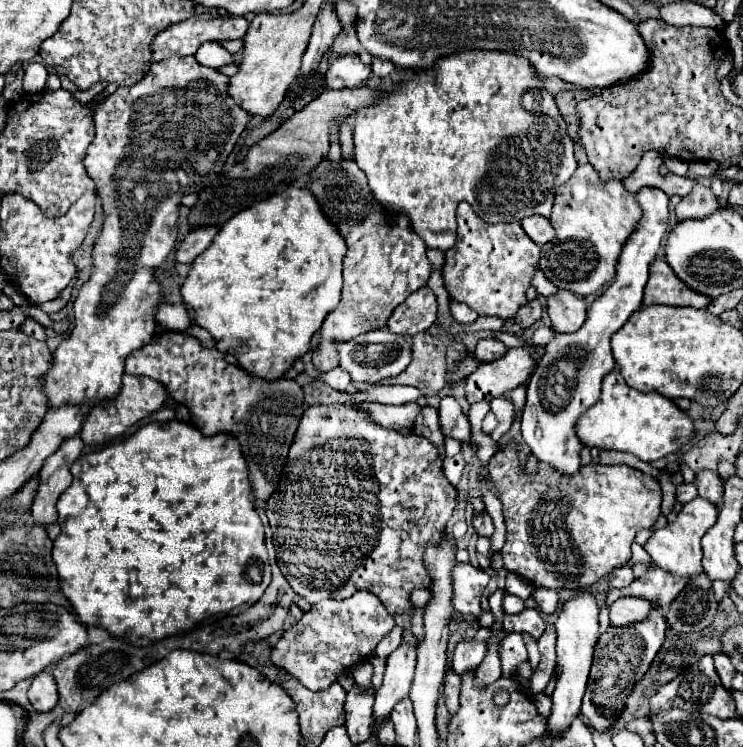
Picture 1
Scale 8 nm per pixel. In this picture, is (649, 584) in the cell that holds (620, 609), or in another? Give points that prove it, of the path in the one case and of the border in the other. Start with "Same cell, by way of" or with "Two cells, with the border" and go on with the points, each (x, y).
Two cells, with the border (608, 605), (611, 605), (615, 600), (618, 600), (620, 597), (644, 598), (645, 600), (652, 602), (654, 605)

